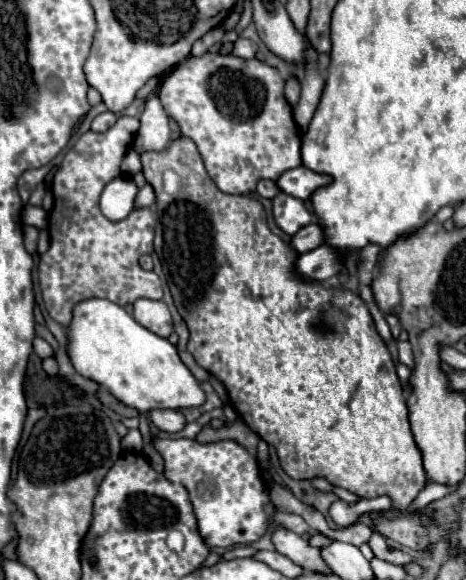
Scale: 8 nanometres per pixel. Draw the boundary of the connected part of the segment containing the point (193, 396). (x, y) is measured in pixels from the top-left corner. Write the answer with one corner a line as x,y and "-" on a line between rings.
90,298
80,302
74,308
68,338
68,354
76,372
102,384
120,402
138,412
154,408
198,408
206,402
200,382
180,360
176,346
140,326
122,306
110,300

